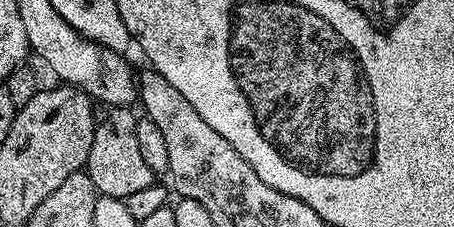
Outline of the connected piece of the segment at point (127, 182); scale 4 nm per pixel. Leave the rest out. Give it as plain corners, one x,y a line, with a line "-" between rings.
115,107
110,110
111,113
107,118
100,120
95,127
93,135
93,147
89,147
89,159
85,166
85,172
89,175
89,179
93,179
96,194
105,197
121,197
126,198
134,195
136,191
141,191
144,187
156,184
157,174
149,171
149,166
145,164
145,159
141,155
141,151
137,144
137,120
136,114
131,114
132,110
127,107

